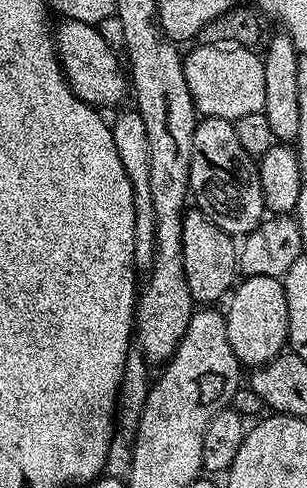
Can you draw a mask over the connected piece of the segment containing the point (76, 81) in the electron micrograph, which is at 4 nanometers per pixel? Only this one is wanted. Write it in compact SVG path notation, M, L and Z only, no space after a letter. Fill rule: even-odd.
M60 19L53 32L55 50L63 69L63 79L77 98L96 109L111 108L129 96L129 80L121 67L116 49L110 48L101 38L98 27L80 20ZM119 64L120 68L119 69Z

